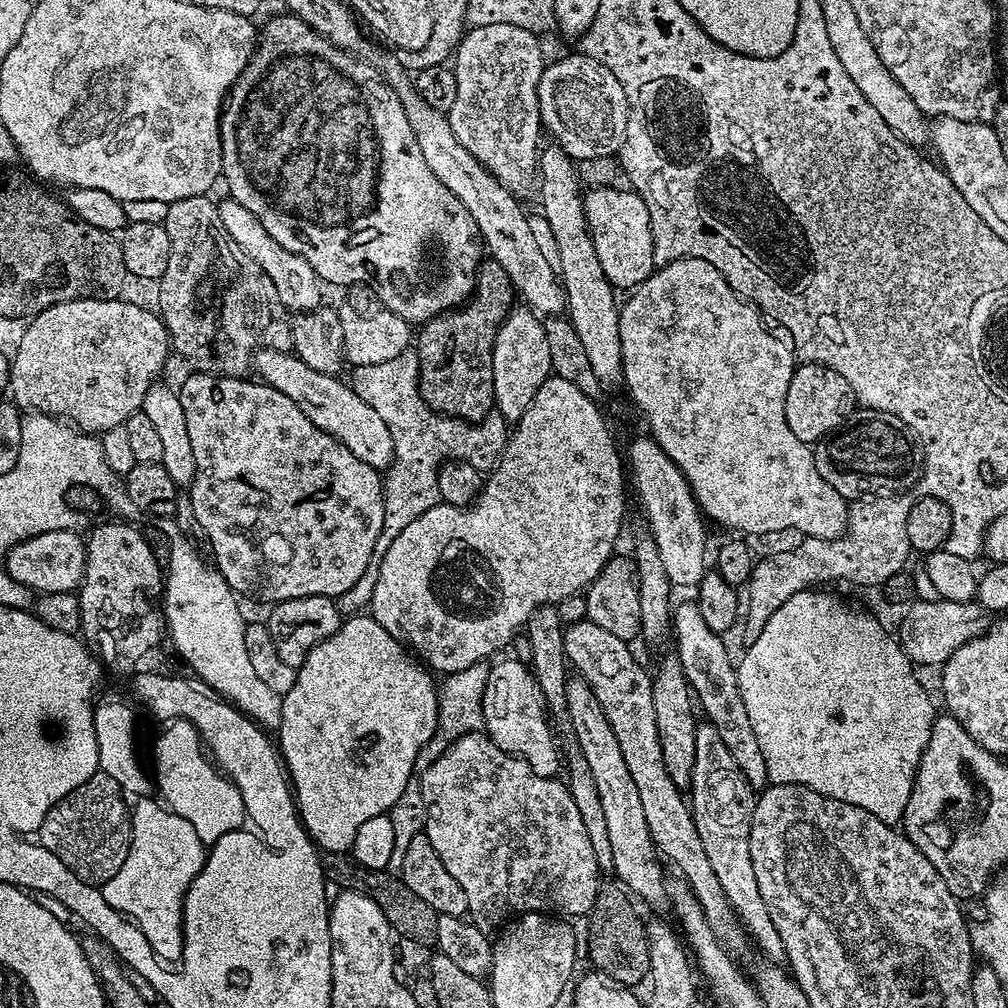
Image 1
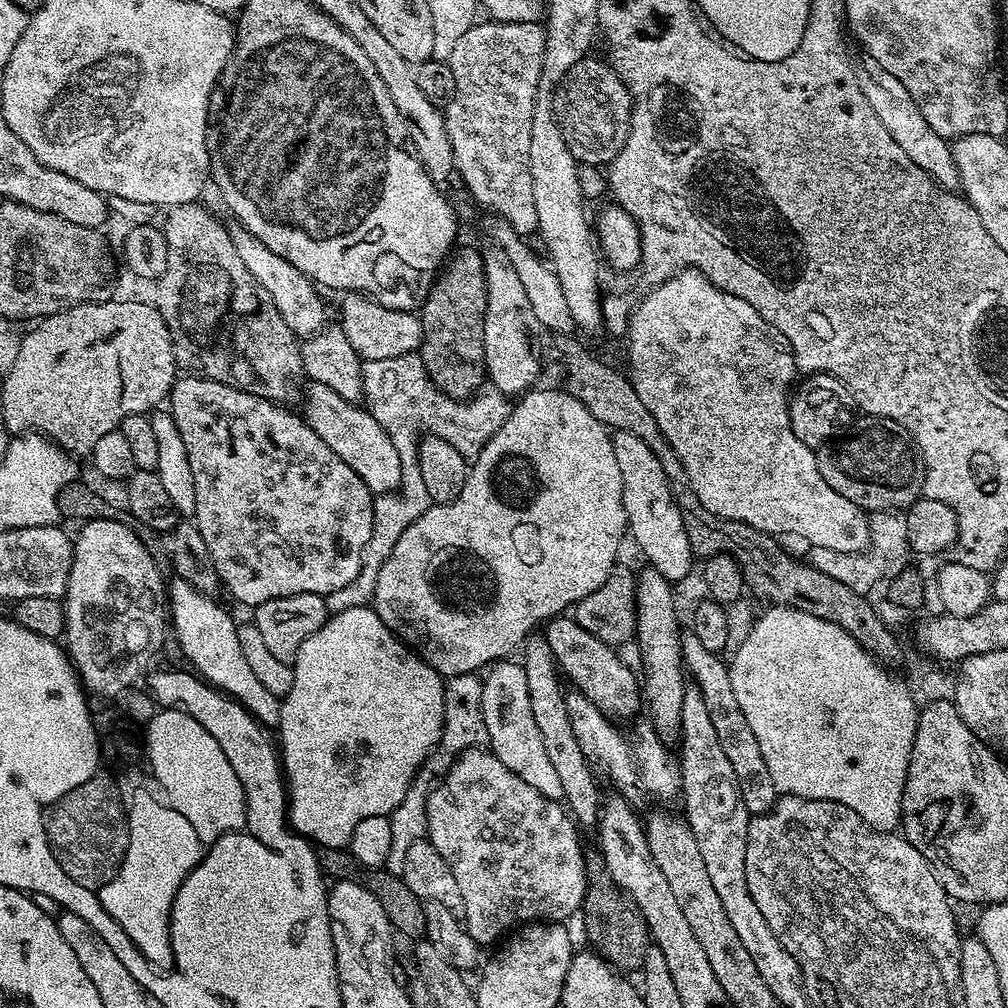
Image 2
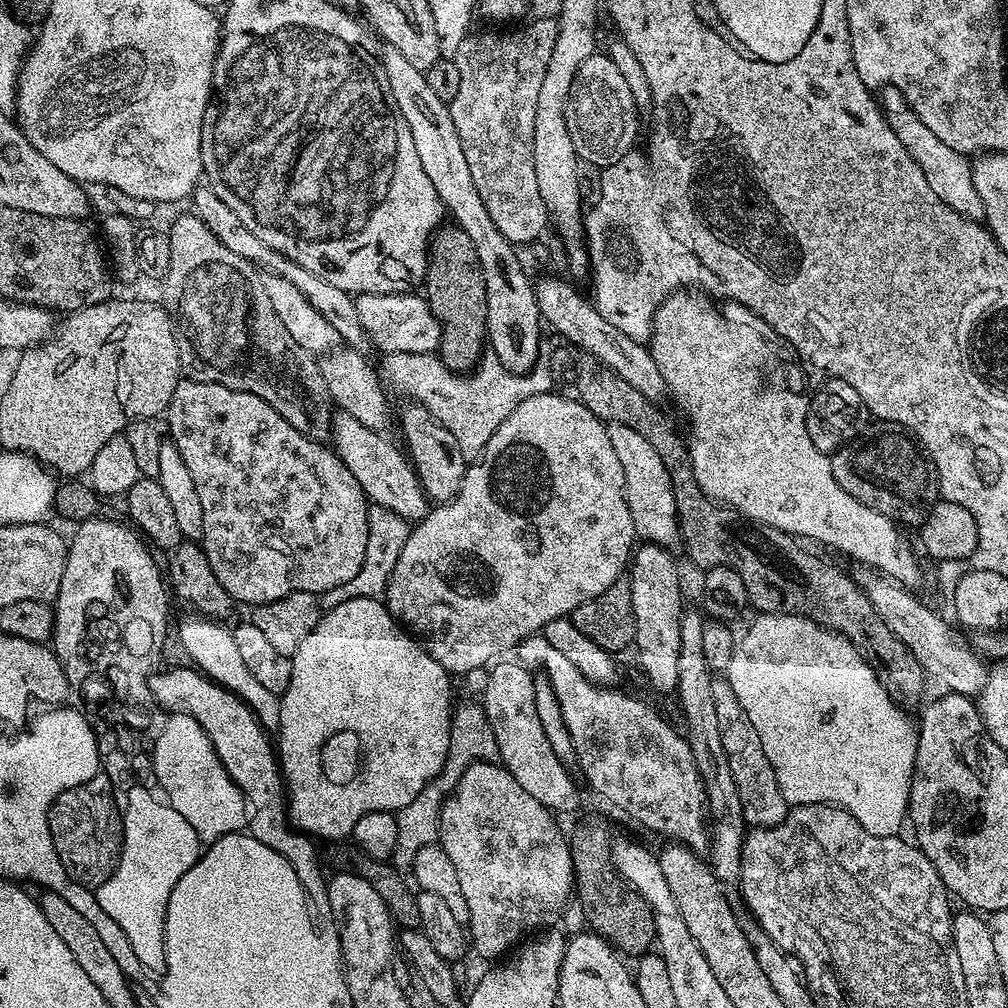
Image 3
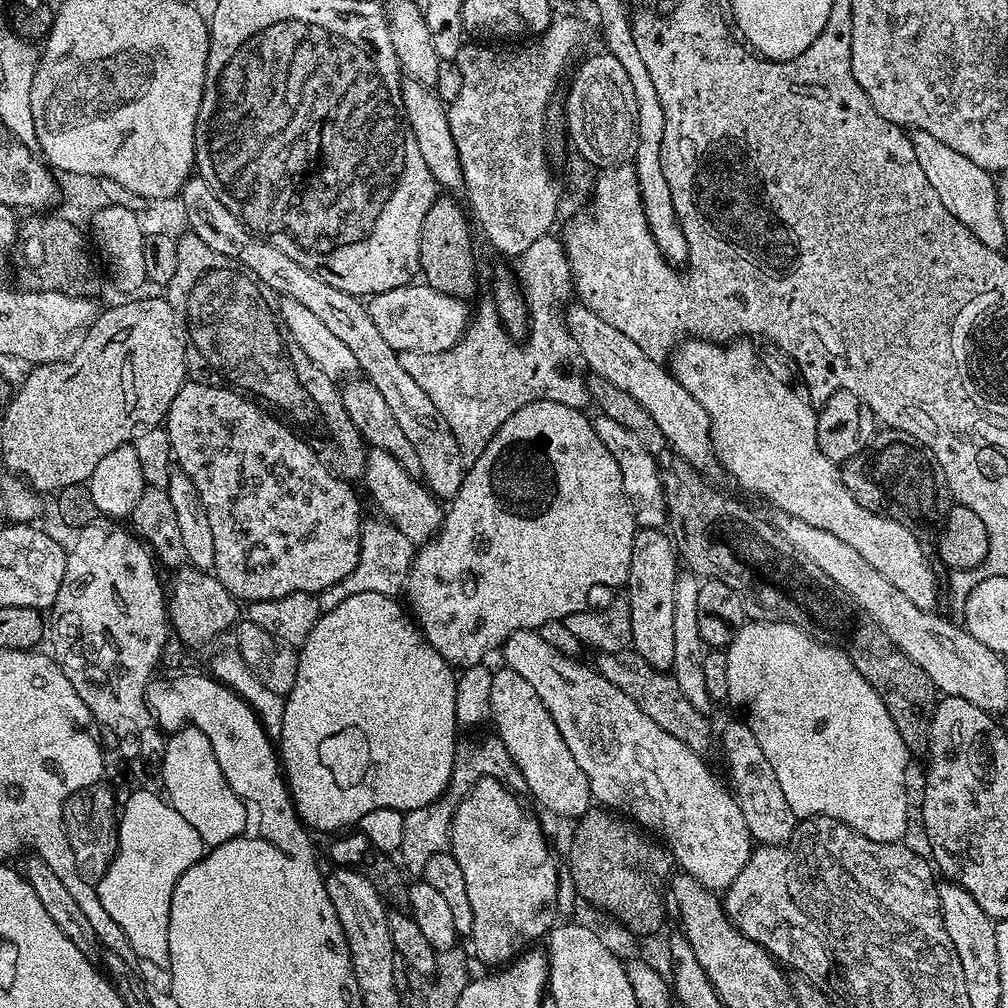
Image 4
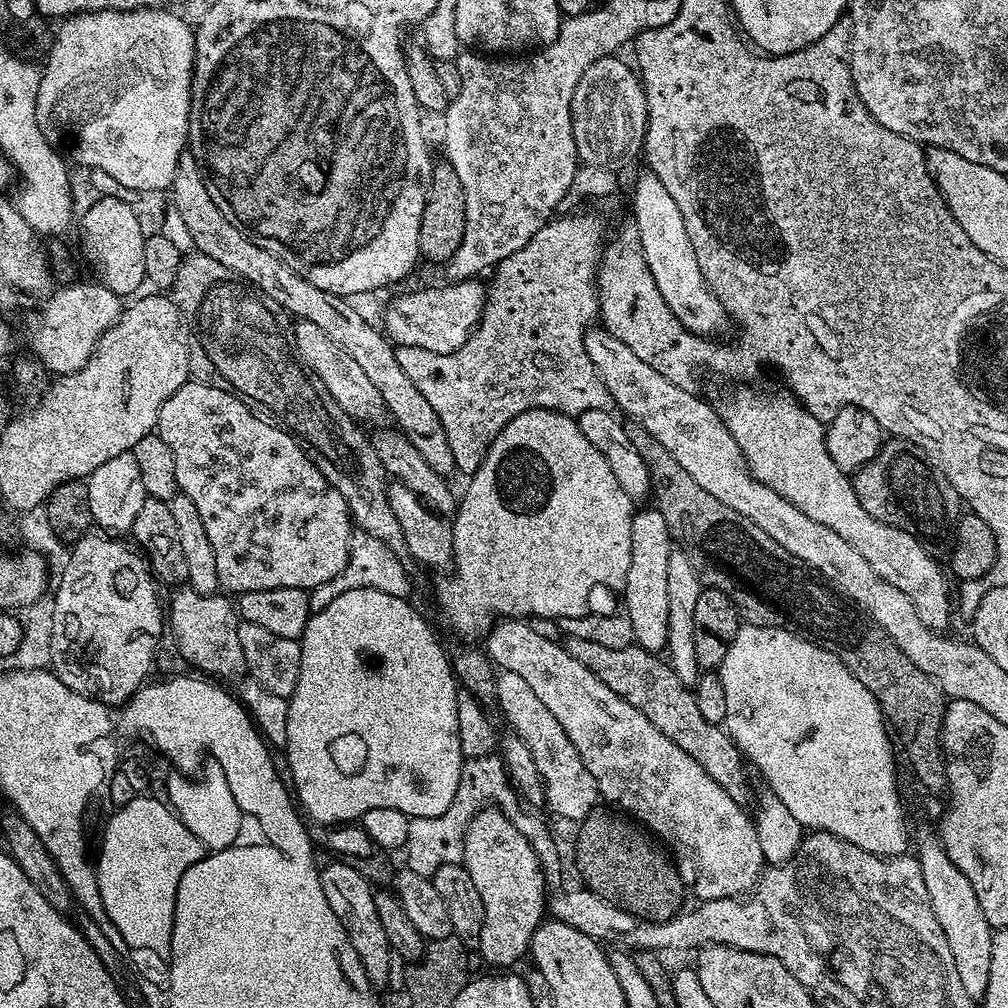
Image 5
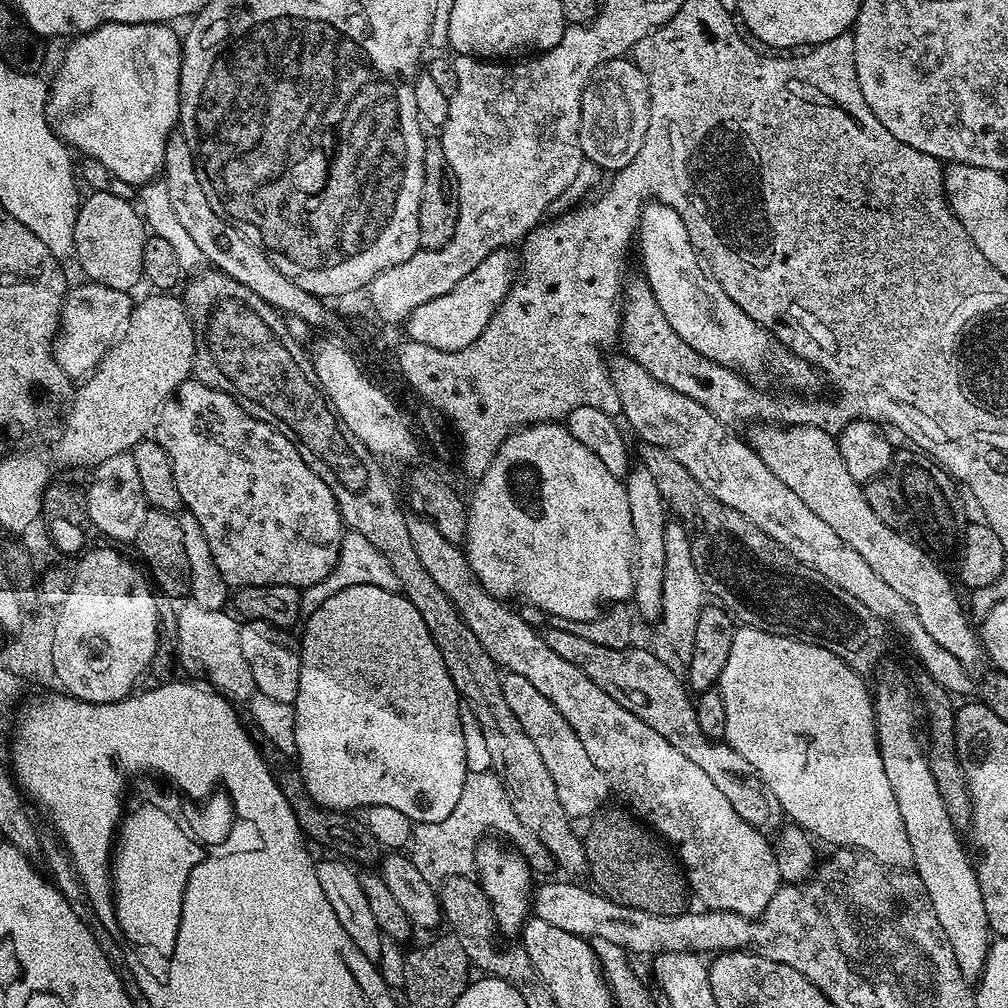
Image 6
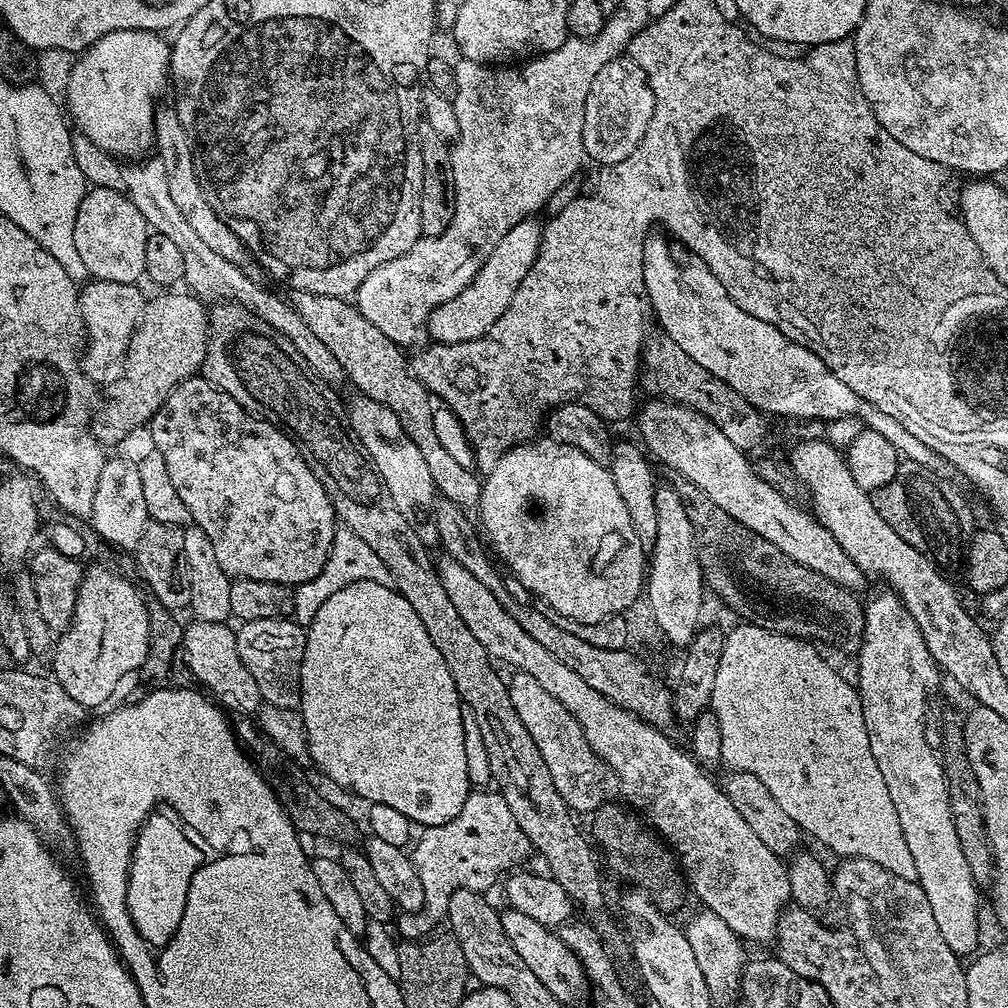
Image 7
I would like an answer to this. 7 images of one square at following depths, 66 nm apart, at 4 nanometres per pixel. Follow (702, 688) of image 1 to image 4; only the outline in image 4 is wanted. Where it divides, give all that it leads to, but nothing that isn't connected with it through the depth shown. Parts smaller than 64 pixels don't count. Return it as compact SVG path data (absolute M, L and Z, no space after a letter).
M743 719L732 720L724 728L724 733L719 733L718 744L724 747L724 758L728 762L728 776L732 779L730 791L738 802L738 810L742 810L742 818L746 818L746 830L750 830L753 841L761 844L785 844L794 834L798 823L798 817L794 810L790 810L790 802L786 802L786 794L782 794L782 786L778 786L778 774L774 774L774 766L762 754L762 746L758 746L758 740L754 738L754 730Z

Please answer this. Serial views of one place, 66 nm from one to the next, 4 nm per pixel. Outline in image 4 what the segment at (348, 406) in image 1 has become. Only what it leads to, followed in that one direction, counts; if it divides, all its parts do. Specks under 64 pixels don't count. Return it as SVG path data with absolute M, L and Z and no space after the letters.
M369 447L366 453L362 484L368 487L373 502L380 507L379 515L398 530L402 530L402 534L410 538L413 546L428 543L439 533L440 524L444 520L445 509L441 501L417 477L402 470L400 463L390 454L386 454L386 450Z

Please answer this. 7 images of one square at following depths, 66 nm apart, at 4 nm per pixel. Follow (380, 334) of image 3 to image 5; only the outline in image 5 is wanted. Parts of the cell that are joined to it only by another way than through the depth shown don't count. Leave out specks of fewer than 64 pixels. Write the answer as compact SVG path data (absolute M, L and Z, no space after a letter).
M476 278L458 280L448 286L452 288L424 288L421 292L408 292L405 296L390 301L384 312L383 331L396 346L422 346L422 350L430 350L434 354L450 354L458 350L472 336L473 330L480 322L486 299L485 285L483 288L480 282Z

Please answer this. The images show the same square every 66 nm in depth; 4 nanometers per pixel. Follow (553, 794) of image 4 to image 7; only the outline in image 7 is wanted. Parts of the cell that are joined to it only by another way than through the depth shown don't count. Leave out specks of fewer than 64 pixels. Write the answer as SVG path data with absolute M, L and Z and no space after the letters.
M513 671L507 681L510 702L514 702L514 710L518 710L518 718L522 718L522 726L530 730L530 738L534 738L534 746L542 750L542 758L546 758L546 766L550 770L550 778L554 778L554 790L562 794L562 802L571 808L573 813L591 814L597 812L602 805L617 799L620 783L614 770L586 742L586 734L582 734L582 726L551 696L530 674Z

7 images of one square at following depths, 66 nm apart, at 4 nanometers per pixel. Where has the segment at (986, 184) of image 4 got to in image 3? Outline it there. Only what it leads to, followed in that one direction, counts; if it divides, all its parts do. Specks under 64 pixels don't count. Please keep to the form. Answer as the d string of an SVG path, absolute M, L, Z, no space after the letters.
M885 87L879 93L878 103L883 111L884 117L888 119L890 130L898 137L898 142L906 146L906 154L918 162L918 170L926 174L926 182L930 182L930 190L950 206L958 214L962 214L967 220L977 222L984 219L984 203L982 198L978 198L978 190L974 187L974 174L972 173L972 160L967 155L958 150L953 150L951 146L946 146L946 142L939 140L934 133L926 127L926 122L914 114L914 110L906 101L904 95L896 88Z

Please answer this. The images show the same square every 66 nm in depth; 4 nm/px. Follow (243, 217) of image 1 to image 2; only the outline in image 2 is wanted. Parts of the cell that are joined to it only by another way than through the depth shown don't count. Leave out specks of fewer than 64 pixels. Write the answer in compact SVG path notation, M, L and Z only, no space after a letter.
M232 226L228 228L230 238L234 242L234 250L238 250L238 255L242 257L242 262L246 262L246 270L266 286L266 294L274 298L274 306L278 306L278 314L290 326L290 330L298 338L307 338L319 332L325 327L324 320L324 300L321 289L312 281L309 276L302 274L296 264L290 263L286 258L274 254L270 246L266 246L254 234L248 232L243 226Z

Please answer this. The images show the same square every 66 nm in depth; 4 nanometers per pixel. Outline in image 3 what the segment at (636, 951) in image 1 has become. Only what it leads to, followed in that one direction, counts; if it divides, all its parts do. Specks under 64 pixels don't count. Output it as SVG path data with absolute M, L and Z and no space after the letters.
M588 816L570 832L572 865L576 867L575 895L588 919L587 927L604 937L613 948L624 952L643 953L656 943L654 914L634 889L629 888L616 872L612 861L612 828L600 816Z

